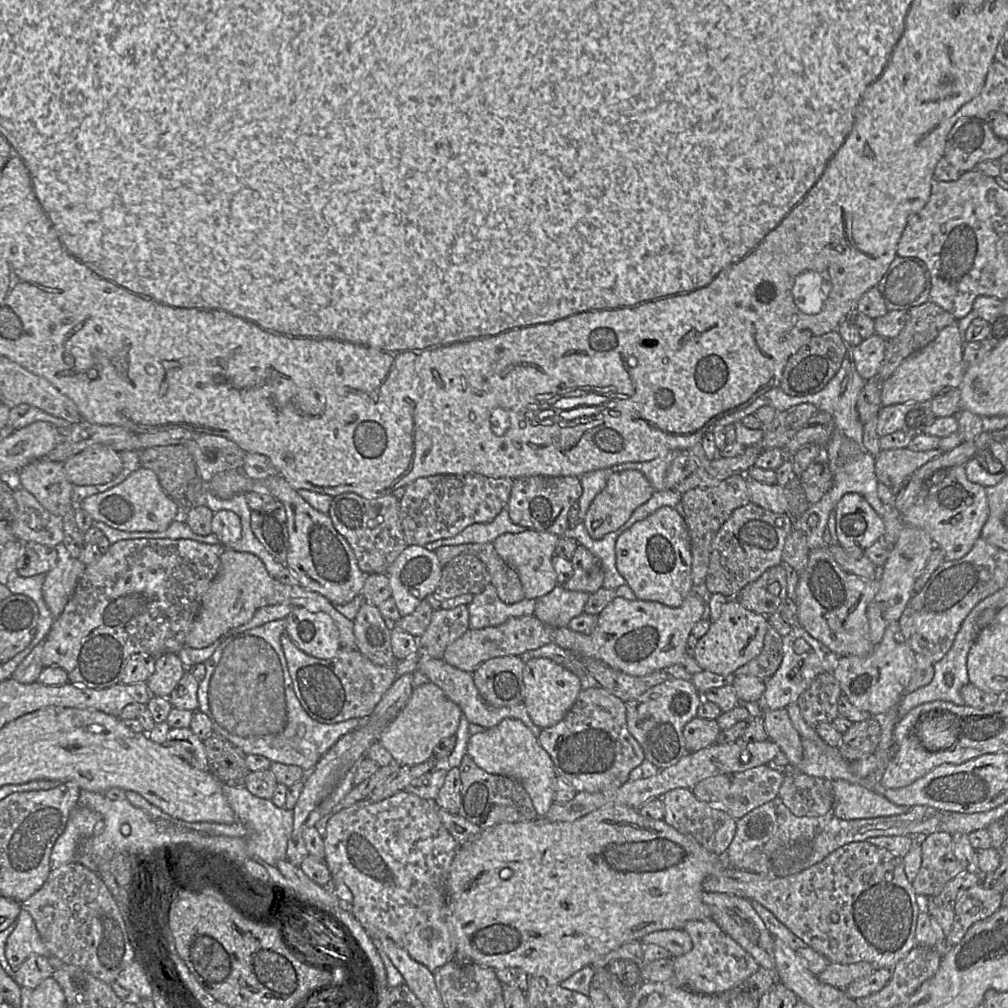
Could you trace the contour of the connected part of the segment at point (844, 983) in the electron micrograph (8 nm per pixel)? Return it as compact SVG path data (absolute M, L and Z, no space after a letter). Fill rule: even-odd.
M865 962L854 964L830 963L817 977L824 984L845 990L853 982L869 976L874 971L875 968Z

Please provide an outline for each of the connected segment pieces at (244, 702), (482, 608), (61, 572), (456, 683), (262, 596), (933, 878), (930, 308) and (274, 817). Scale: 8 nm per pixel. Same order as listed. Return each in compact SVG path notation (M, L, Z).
M286 618L267 622L244 632L264 639L279 656L286 679L286 690L279 691L279 705L276 705L275 696L274 698L250 696L258 672L246 672L246 668L237 671L237 668L218 667L214 662L206 660L204 662L206 674L199 682L197 690L198 711L211 719L215 733L233 743L245 755L262 755L272 763L299 766L307 772L315 767L321 757L342 736L359 727L364 719L352 718L335 724L324 724L307 714L293 689L281 647L281 636L285 627Z
M489 583L481 593L474 595L467 605L469 628L497 626L510 617L533 615L535 604L536 599L526 597L519 602L506 604L497 595L495 587Z
M62 543L55 548L58 551L58 562L51 571L45 574L42 595L49 611L54 618L57 618L73 595L86 565L79 559L70 557Z
M420 658L418 670L416 671L420 671L424 674L429 679L429 682L437 685L448 699L458 705L469 723L487 729L496 726L505 718L514 718L520 720L536 736L536 738L541 733L542 729L533 723L524 704L507 707L494 707L489 705L476 688L471 672L465 672L455 668L447 664L443 659L421 661Z
M225 549L221 555L218 574L202 598L199 612L185 637L185 646L195 649L210 646L231 629L248 622L258 609L277 604L329 614L339 631L341 648L356 649L353 620L338 612L331 601L299 584L286 585L279 582L267 572L264 563L256 555L231 549Z
M946 832L934 833L921 842L922 863L912 881L918 896L938 895L956 876L971 869L961 864L953 853L953 836Z
M930 301L907 310L906 323L901 332L886 341L877 379L887 379L905 358L925 347L944 327L955 321L953 315Z
M222 786L222 788L225 798L238 817L238 822L248 829L246 837L248 859L258 856L272 866L286 860L287 843L293 829L293 810L279 808L271 799L256 797L245 786Z

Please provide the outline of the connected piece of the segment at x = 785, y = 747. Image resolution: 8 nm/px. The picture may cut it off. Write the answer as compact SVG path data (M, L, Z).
M787 708L762 713L768 740L776 743L788 758L789 765L799 766L803 761L801 736L793 726Z

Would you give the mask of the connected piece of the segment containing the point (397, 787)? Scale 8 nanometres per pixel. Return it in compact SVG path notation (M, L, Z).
M432 757L420 764L401 766L397 772L389 776L383 784L376 788L366 800L380 802L404 791L412 781L432 771L434 765L435 758Z

